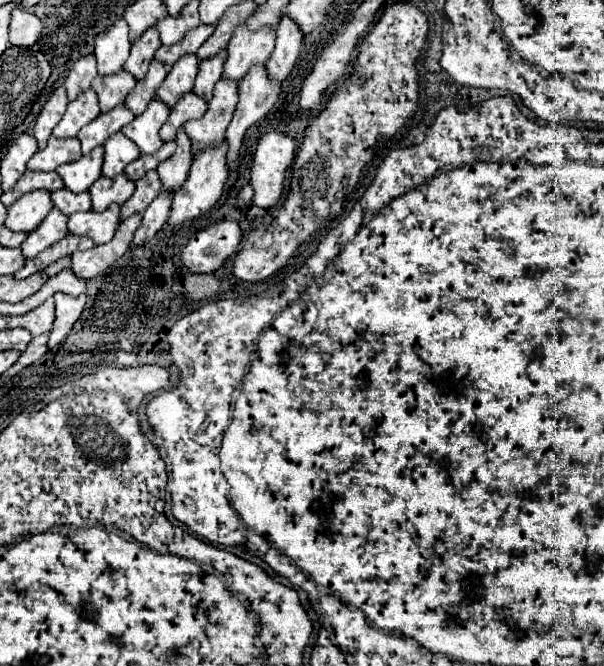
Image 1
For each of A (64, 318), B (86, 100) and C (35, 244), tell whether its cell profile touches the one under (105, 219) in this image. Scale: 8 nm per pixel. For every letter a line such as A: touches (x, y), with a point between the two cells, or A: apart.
A: apart
B: apart
C: touches (67, 224)

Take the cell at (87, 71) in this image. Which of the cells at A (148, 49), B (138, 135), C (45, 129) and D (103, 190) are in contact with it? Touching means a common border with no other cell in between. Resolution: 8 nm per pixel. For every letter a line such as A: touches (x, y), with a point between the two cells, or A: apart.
A: apart
B: apart
C: touches (65, 92)
D: apart

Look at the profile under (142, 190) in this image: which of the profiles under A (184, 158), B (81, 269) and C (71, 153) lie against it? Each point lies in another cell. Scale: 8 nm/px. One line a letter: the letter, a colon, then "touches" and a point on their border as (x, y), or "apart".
A: touches (159, 179)
B: touches (130, 216)
C: apart

